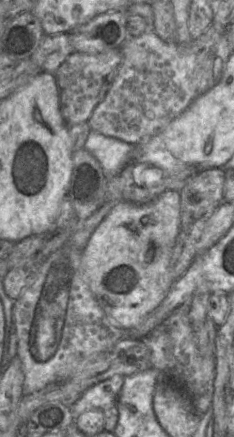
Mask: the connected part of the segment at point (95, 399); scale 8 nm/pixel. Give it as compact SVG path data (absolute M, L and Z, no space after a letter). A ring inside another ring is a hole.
M116 374L88 388L74 404L68 406L73 419L86 411L103 411L116 405L124 380L125 376Z

